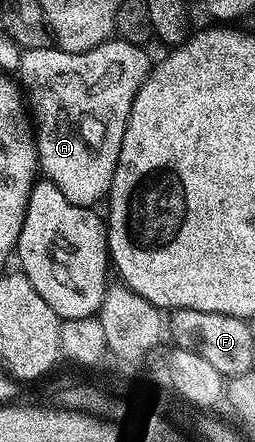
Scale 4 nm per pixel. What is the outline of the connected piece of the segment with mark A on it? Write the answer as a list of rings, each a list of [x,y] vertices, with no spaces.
[[[113,38],[85,52],[64,52],[61,48],[49,46],[21,55],[18,80],[34,121],[39,171],[54,182],[54,186],[58,186],[72,204],[92,208],[99,200],[101,203],[112,188],[112,175],[130,110],[140,87],[154,67],[153,61],[148,61],[144,52],[147,51],[141,45]]]

